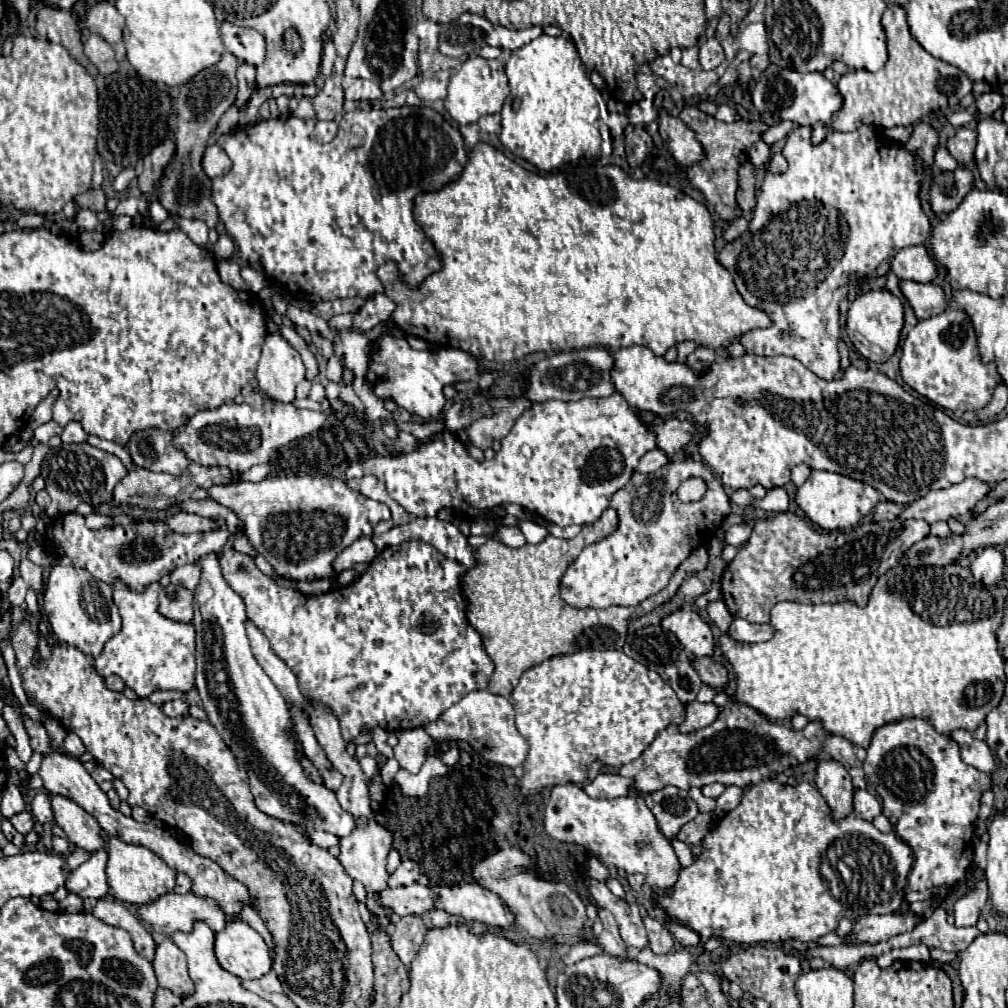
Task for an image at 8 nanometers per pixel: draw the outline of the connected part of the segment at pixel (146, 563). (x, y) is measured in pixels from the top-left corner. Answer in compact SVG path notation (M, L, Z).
M66 513L58 515L52 525L53 539L49 545L54 545L53 550L60 557L72 559L76 569L86 569L92 577L112 585L114 581L122 581L128 589L140 593L150 583L160 581L160 577L170 575L174 567L196 563L200 555L208 551L222 551L224 543L228 541L228 529L220 523L220 531L210 533L190 533L180 535L174 533L166 521L138 521L128 527L114 525L104 529L88 529L86 521L80 513Z

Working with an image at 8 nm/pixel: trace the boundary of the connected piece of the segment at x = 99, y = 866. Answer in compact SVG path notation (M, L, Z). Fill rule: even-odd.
M96 851L90 855L86 863L82 863L78 869L74 869L66 879L66 889L70 893L76 893L78 897L94 897L104 899L108 895L108 883L106 883L106 851Z

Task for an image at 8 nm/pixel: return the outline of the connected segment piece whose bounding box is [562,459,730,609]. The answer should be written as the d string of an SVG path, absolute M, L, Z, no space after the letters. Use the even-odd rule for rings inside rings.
M692 459L670 461L662 469L648 473L648 475L634 473L630 483L612 495L612 507L618 511L618 519L620 519L618 529L610 537L602 539L600 543L588 545L562 577L562 599L572 607L606 609L612 605L624 605L624 607L640 605L650 595L656 595L658 591L662 591L668 585L674 571L678 569L678 565L694 551L694 547L712 539L716 529L730 515L730 501L728 501L728 495L722 487L720 479L710 471L710 467L706 467L700 461L692 461ZM688 477L704 479L708 491L704 493L704 497L700 501L682 503L678 499L676 489Z

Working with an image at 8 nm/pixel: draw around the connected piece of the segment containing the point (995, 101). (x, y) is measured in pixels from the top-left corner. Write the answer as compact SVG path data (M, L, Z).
M990 91L990 93L982 93L978 99L976 99L976 105L978 105L978 111L982 117L990 117L996 109L1000 109L1004 105L1004 97L998 93L998 91Z

